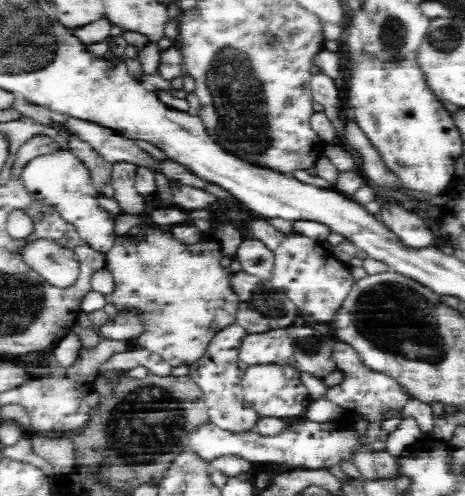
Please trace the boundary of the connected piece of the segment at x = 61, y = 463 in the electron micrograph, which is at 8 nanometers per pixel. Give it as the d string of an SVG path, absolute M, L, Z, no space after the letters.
M30 434L30 442L34 454L44 458L52 466L54 476L66 478L66 474L68 476L72 474L76 462L76 452L72 450L74 448L72 438L44 438Z

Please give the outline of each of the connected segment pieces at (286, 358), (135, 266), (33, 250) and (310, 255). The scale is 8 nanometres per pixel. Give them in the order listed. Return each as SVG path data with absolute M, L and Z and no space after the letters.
M284 328L246 336L246 340L240 346L240 360L248 362L250 368L268 366L268 364L276 364L276 366L284 366L284 368L294 366L294 370L300 374L302 384L308 388L312 400L326 396L326 392L330 390L330 388L326 388L322 378L316 378L316 376L300 370L300 366L294 358L294 342L290 340L290 336Z
M120 162L114 164L112 172L114 198L120 204L120 212L142 220L140 226L134 226L126 234L140 238L118 238L114 248L106 254L106 270L114 276L116 282L112 304L116 310L138 308L138 312L146 316L146 324L150 324L150 332L130 342L130 346L140 344L142 350L150 350L156 356L160 354L174 368L192 366L206 354L210 342L218 332L222 332L222 328L236 324L240 298L232 284L234 272L220 266L222 254L216 240L202 240L194 246L186 246L174 238L172 232L146 222L150 220L152 208L148 206L148 198L142 198L142 194L138 194L134 188L136 168L138 164Z
M44 238L30 246L16 246L16 256L20 256L28 268L38 272L46 282L58 288L72 286L80 276L80 262L76 254Z
M296 232L290 234L274 254L276 262L274 262L272 284L280 292L286 292L286 296L296 304L298 312L308 314L310 322L328 324L334 318L336 310L342 306L352 286L356 284L352 270L340 264L332 252L322 248L322 242L316 242Z

